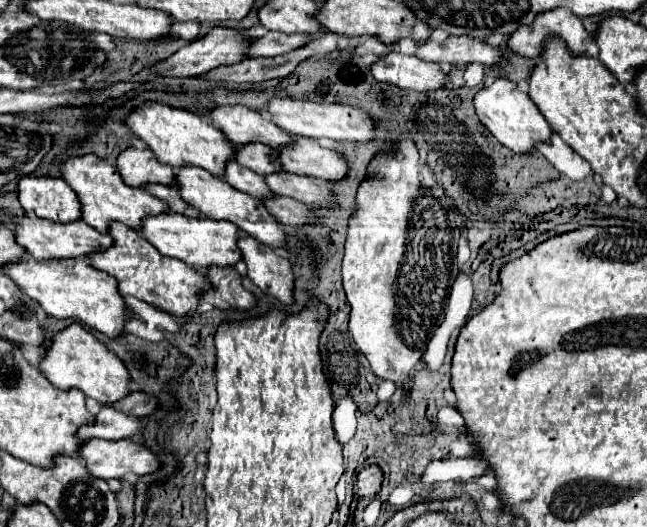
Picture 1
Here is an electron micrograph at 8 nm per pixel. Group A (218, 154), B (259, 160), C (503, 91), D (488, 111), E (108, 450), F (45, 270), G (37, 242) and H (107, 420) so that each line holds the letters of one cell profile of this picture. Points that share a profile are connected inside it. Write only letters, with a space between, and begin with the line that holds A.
A
B
C D
E
F
G
H

